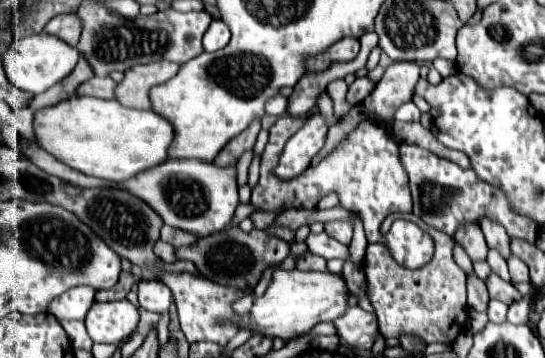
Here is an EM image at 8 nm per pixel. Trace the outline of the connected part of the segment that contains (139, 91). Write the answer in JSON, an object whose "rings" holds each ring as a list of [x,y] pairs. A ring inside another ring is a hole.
{"rings":[[[151,62],[151,64],[139,64],[129,70],[125,70],[125,78],[115,86],[115,98],[127,108],[139,108],[149,110],[149,90],[151,86],[163,84],[169,78],[173,78],[179,70],[179,64],[175,62]]]}

